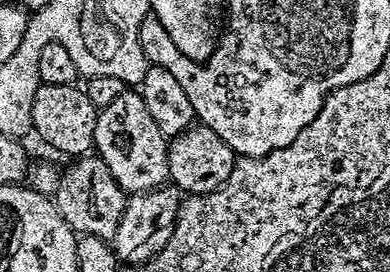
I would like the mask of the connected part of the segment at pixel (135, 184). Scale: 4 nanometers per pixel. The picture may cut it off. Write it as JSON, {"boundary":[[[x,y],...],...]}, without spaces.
{"boundary":[[[131,89],[126,90],[123,95],[119,95],[119,98],[115,99],[115,102],[100,110],[97,114],[95,135],[93,136],[94,150],[106,164],[117,184],[128,194],[132,195],[149,189],[156,189],[166,182],[169,176],[166,153],[168,142],[168,138],[156,126],[155,119],[151,118],[151,113],[146,104],[143,103],[140,92]]]}

